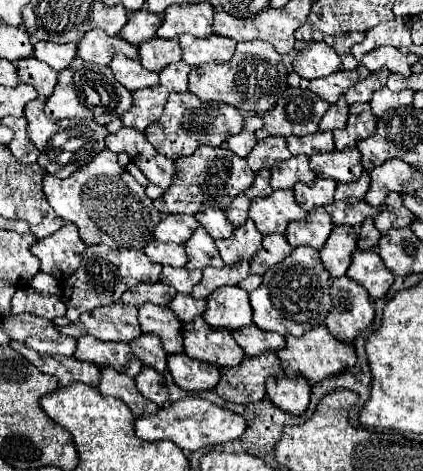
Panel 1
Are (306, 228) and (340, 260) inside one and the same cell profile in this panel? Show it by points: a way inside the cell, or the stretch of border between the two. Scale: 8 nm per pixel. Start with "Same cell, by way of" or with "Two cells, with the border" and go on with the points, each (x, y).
Two cells, with the border (319, 251), (324, 247), (324, 244), (328, 241), (328, 236), (332, 233), (332, 230), (334, 229), (335, 225)

